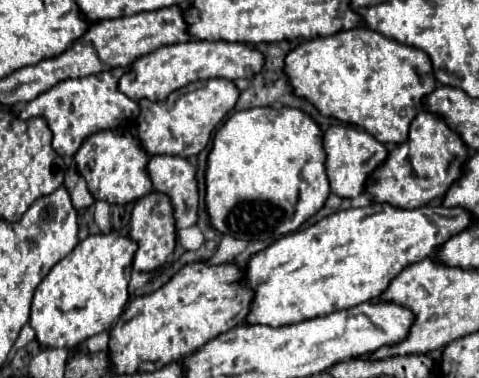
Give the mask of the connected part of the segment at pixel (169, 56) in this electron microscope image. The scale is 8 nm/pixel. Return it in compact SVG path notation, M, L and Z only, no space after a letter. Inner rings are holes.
M190 40L182 44L170 44L162 46L150 54L140 56L134 60L130 70L120 78L118 90L126 94L132 100L166 100L170 92L196 82L196 80L208 80L208 78L252 78L258 74L264 66L264 56L254 50L252 46L240 44L240 42L206 42L206 40Z

